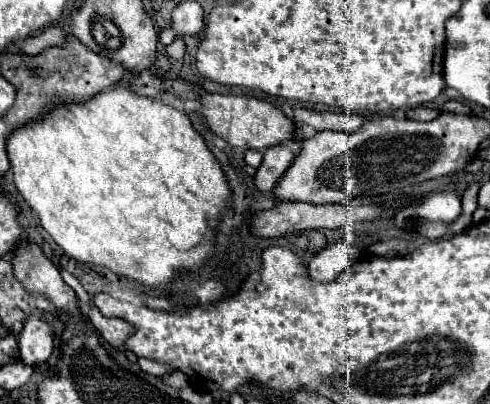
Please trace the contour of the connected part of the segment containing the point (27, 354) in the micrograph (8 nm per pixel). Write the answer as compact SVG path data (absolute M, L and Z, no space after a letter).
M34 310L30 318L24 324L24 330L20 332L20 356L26 364L34 366L38 362L46 362L50 358L52 348L52 328L40 318L42 314Z

